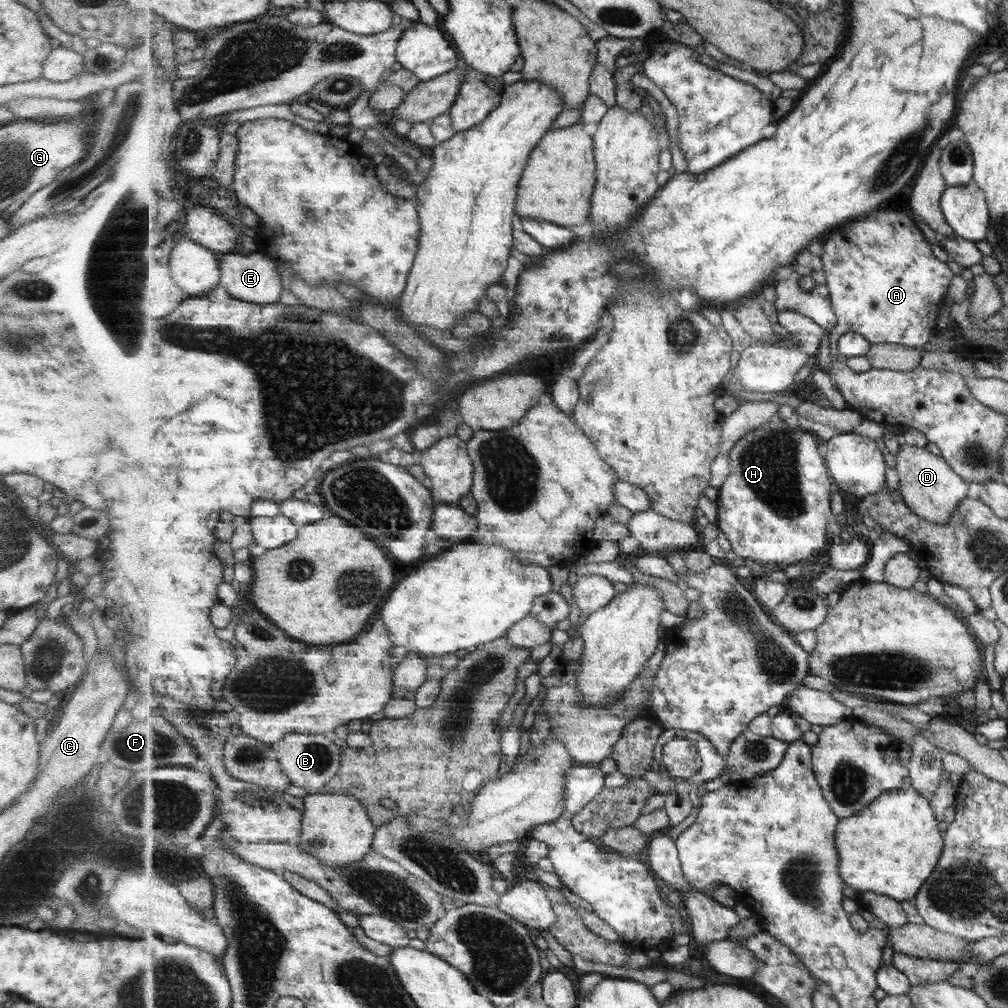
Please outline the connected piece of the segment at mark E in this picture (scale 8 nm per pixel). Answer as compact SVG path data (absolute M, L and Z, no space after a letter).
M257 250L247 254L224 253L220 258L220 269L222 272L220 285L227 288L234 297L257 304L279 303L284 283L276 262L265 252Z

